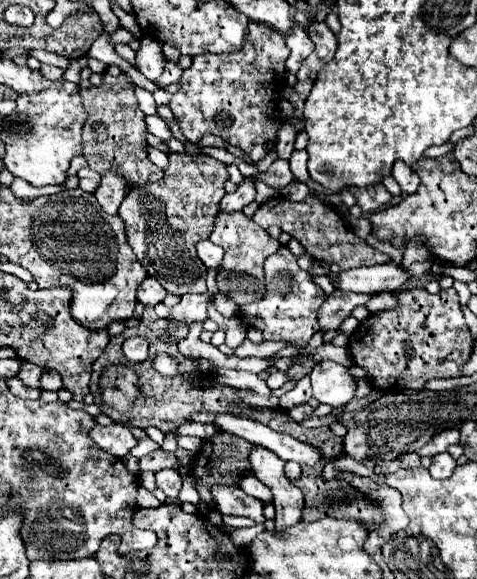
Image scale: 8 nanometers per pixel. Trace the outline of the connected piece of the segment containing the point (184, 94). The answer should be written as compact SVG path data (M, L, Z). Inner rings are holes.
M254 21L248 25L248 35L242 51L236 51L232 55L196 55L192 67L182 73L182 85L178 93L174 93L174 99L170 103L170 111L180 119L180 131L192 143L196 143L204 133L212 133L222 137L232 146L246 151L254 163L262 159L268 152L267 146L275 143L278 127L281 126L274 113L278 109L276 99L280 97L280 91L284 87L284 61L288 55L290 51L284 43L284 35Z

